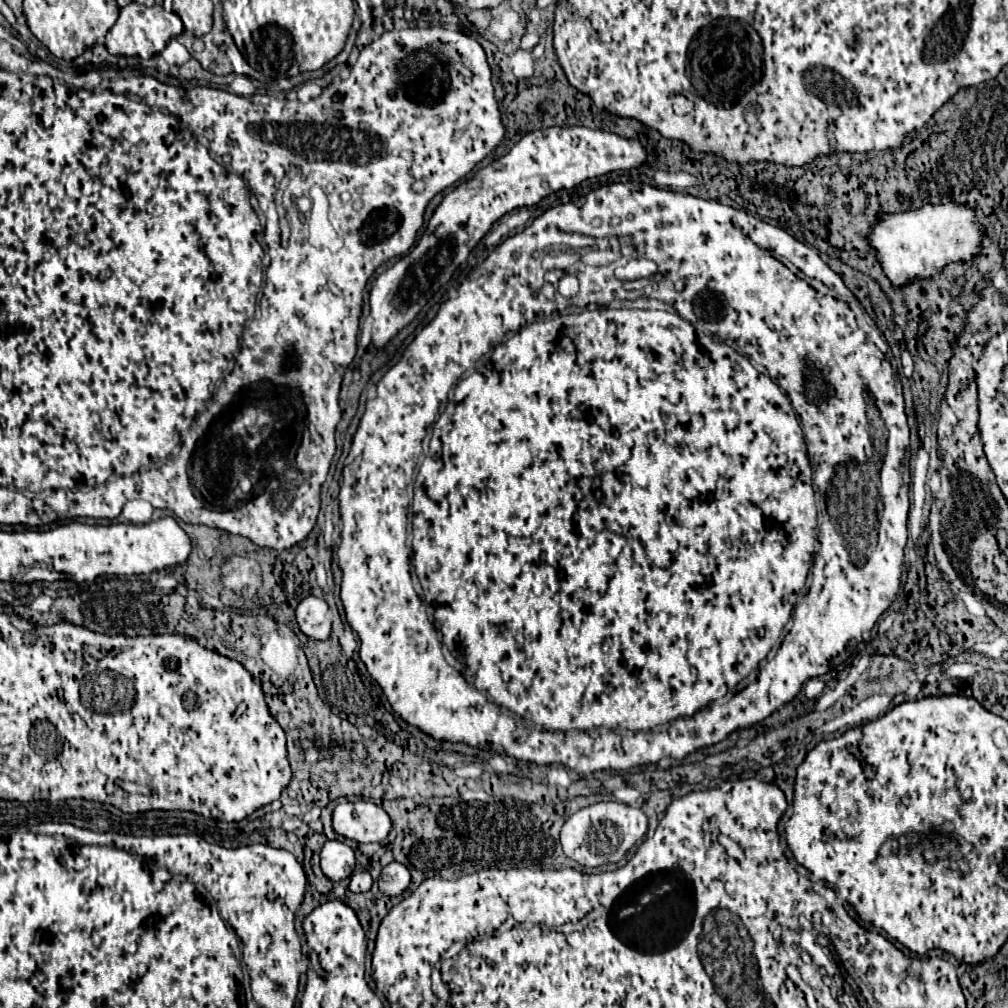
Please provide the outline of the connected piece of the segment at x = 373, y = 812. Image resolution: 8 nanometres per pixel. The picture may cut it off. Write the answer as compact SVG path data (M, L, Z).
M346 801L336 805L332 811L332 827L346 839L358 843L374 843L382 841L390 833L392 823L388 813L370 801Z

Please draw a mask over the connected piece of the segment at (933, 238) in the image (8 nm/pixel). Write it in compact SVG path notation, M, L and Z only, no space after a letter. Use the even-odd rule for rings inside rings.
M966 203L924 205L918 211L880 213L868 231L868 245L876 251L884 275L894 289L932 279L934 271L942 271L950 263L966 263L982 255L986 227L978 221L978 211Z

